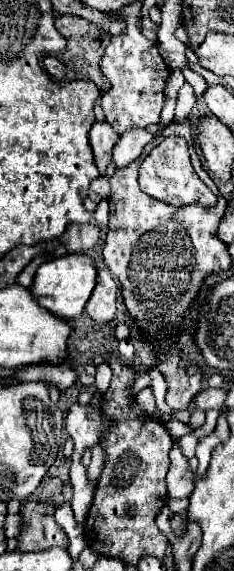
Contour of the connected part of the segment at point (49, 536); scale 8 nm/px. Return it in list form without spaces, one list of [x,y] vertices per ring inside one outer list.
[[[28,501],[22,505],[24,533],[18,537],[18,549],[22,552],[36,552],[46,547],[68,549],[68,537],[54,521],[52,501]]]

